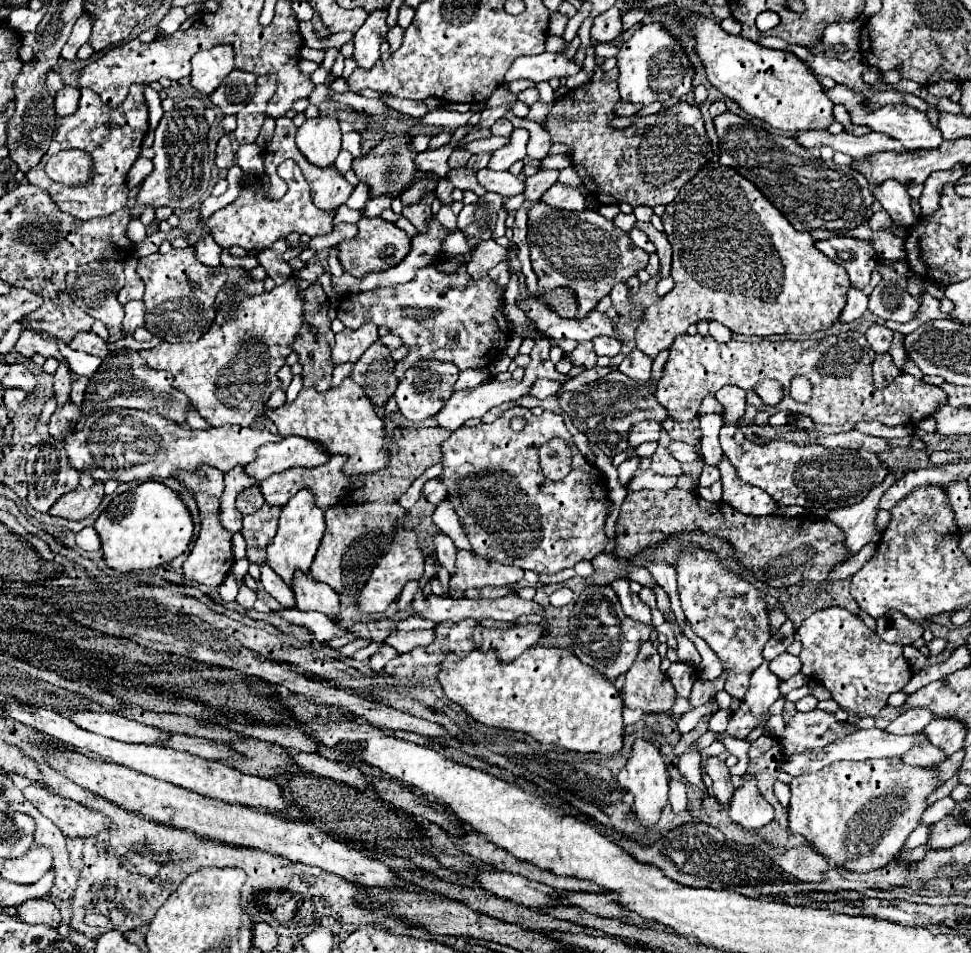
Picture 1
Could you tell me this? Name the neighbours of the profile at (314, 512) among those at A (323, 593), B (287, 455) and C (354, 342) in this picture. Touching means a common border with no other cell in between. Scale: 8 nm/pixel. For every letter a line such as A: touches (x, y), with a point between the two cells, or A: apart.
A: touches (295, 574)
B: apart
C: apart

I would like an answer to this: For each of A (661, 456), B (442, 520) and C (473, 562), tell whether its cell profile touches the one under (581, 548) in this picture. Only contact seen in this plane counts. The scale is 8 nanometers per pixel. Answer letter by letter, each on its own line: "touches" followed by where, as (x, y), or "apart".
A: apart
B: touches (460, 523)
C: touches (496, 561)

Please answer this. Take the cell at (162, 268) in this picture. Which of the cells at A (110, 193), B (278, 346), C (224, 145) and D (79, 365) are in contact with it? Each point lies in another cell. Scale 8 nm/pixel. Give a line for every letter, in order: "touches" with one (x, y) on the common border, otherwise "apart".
A: apart
B: touches (215, 311)
C: apart
D: apart

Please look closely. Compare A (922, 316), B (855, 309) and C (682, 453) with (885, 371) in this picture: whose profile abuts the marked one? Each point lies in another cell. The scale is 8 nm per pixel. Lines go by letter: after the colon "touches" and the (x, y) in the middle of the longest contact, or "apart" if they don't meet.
A: apart
B: apart
C: apart

